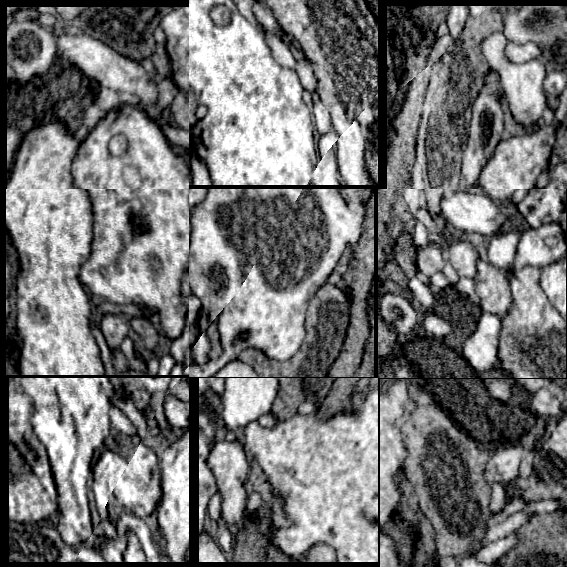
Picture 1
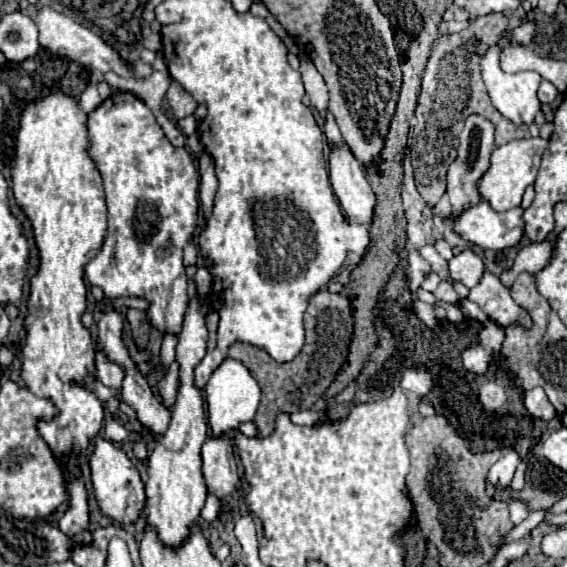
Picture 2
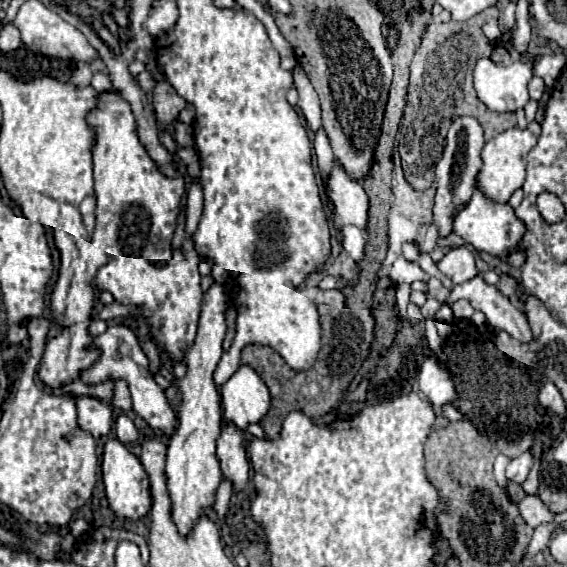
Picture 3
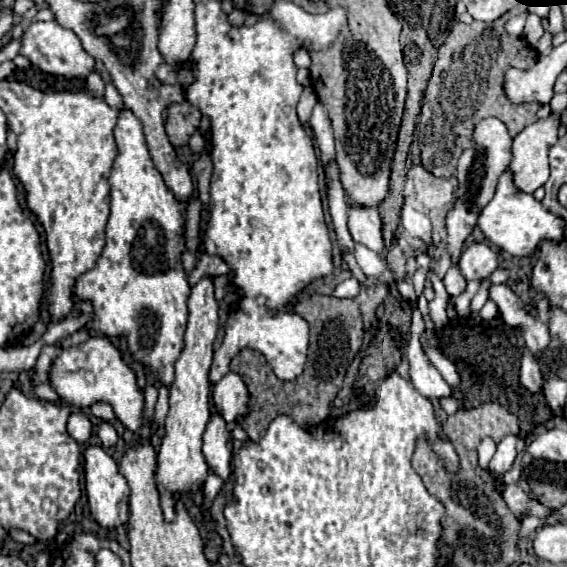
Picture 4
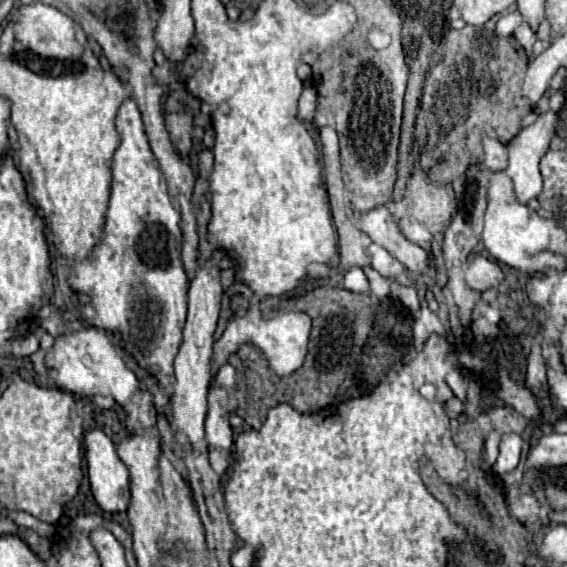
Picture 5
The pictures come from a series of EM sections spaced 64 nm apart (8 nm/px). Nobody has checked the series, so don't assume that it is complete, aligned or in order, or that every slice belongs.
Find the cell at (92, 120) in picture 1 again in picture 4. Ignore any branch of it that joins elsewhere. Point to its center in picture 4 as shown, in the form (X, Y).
(95, 85)

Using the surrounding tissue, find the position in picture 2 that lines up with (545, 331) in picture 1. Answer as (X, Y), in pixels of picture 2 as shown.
(542, 337)

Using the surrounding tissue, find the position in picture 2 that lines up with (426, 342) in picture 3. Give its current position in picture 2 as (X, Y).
(413, 338)

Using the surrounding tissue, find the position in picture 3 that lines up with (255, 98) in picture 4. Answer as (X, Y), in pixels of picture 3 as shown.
(242, 86)

